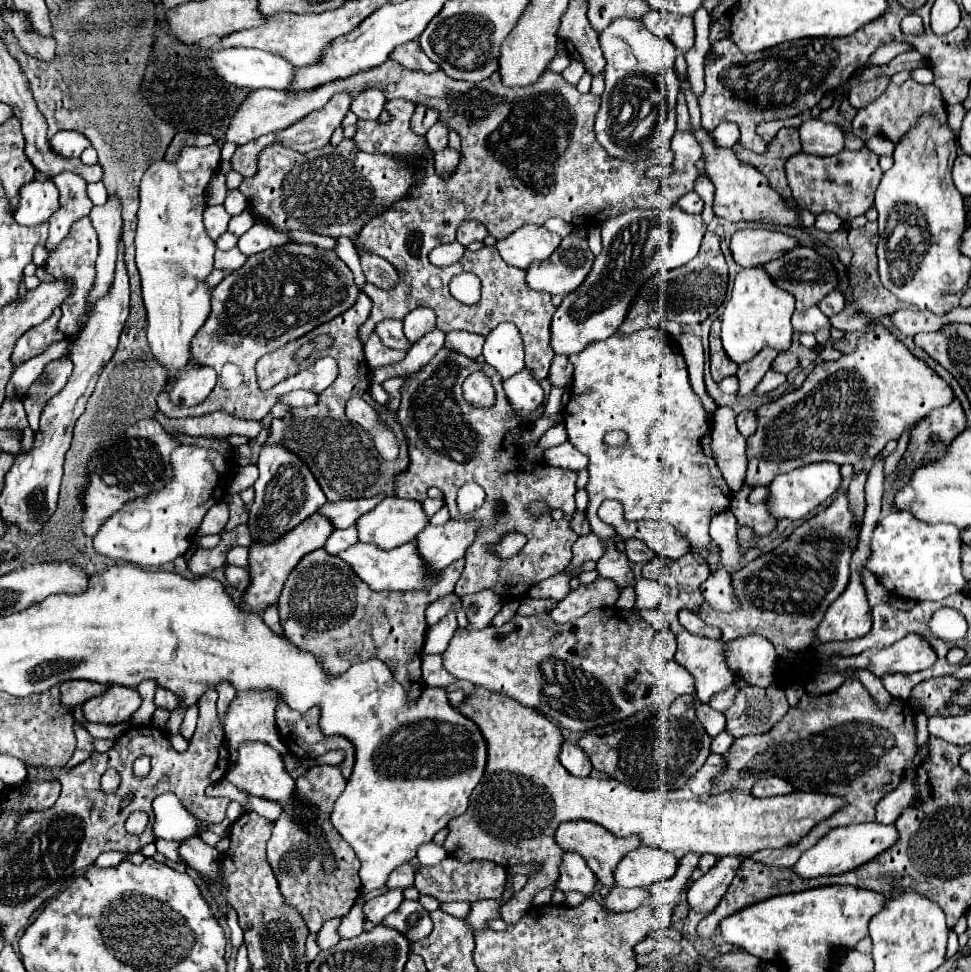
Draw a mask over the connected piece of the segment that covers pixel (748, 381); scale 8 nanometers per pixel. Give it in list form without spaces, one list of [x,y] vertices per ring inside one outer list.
[[[762,351],[762,355],[756,355],[756,359],[752,359],[752,363],[742,363],[738,367],[738,395],[744,397],[748,393],[754,391],[754,387],[760,383],[760,379],[766,375],[766,371],[772,367],[772,361],[776,359],[778,351]]]

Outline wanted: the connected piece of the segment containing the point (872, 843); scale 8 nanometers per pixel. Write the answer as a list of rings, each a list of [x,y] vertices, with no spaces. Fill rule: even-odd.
[[[860,823],[852,827],[836,827],[830,829],[816,845],[812,845],[808,851],[800,855],[792,871],[802,879],[822,877],[822,875],[840,875],[844,871],[852,871],[860,865],[864,865],[868,859],[874,859],[880,851],[892,847],[896,843],[896,827],[894,825],[882,825],[882,823]]]

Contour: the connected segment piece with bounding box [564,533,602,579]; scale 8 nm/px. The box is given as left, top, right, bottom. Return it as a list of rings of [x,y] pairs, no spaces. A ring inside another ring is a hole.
[[[588,533],[588,535],[582,535],[578,537],[578,541],[572,545],[572,563],[564,569],[564,573],[572,579],[576,577],[576,571],[578,567],[582,567],[584,561],[596,561],[600,559],[602,555],[602,547],[600,547],[600,539],[596,539],[596,535]]]

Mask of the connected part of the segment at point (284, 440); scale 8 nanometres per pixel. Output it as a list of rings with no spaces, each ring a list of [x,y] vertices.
[[[360,293],[360,299],[356,301],[356,305],[350,307],[346,313],[342,313],[342,315],[338,315],[336,319],[332,319],[332,321],[318,326],[310,331],[310,333],[300,337],[300,339],[290,341],[288,345],[284,345],[284,347],[280,347],[272,351],[272,353],[264,355],[256,364],[256,375],[258,375],[260,387],[262,387],[262,389],[270,389],[270,387],[274,387],[276,383],[280,383],[282,379],[286,379],[286,377],[298,373],[300,368],[305,369],[311,366],[309,365],[309,361],[313,361],[313,357],[316,358],[317,355],[315,354],[310,355],[310,357],[300,365],[296,365],[294,359],[292,359],[294,351],[296,351],[302,343],[314,339],[318,333],[326,333],[326,335],[332,335],[332,337],[334,337],[334,345],[332,345],[330,351],[326,351],[326,353],[330,353],[330,357],[338,361],[338,369],[340,369],[340,371],[338,371],[336,381],[320,395],[320,403],[318,403],[318,405],[314,405],[314,407],[302,407],[302,409],[292,409],[288,417],[284,417],[284,419],[274,419],[272,425],[270,425],[270,437],[268,437],[268,443],[282,443],[284,447],[288,447],[292,453],[296,453],[296,455],[310,467],[310,471],[314,473],[314,477],[316,477],[316,481],[320,483],[320,487],[322,487],[322,491],[324,491],[324,495],[326,495],[328,501],[360,499],[360,497],[374,497],[374,495],[394,497],[396,475],[400,475],[402,471],[406,471],[406,469],[408,469],[408,463],[410,463],[404,437],[398,439],[398,443],[400,443],[400,455],[398,455],[398,459],[396,459],[396,461],[384,461],[384,459],[374,451],[372,441],[370,441],[370,437],[364,433],[364,429],[362,429],[362,427],[352,427],[352,423],[350,423],[348,417],[344,415],[344,405],[346,405],[346,401],[348,401],[350,397],[364,397],[366,401],[372,403],[370,379],[368,379],[368,365],[364,363],[364,351],[362,351],[362,343],[360,343],[360,339],[358,339],[358,327],[364,323],[364,319],[368,319],[370,307],[372,307],[372,301],[370,301],[364,293]]]

